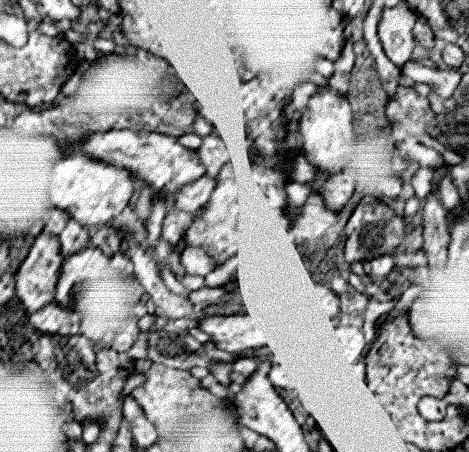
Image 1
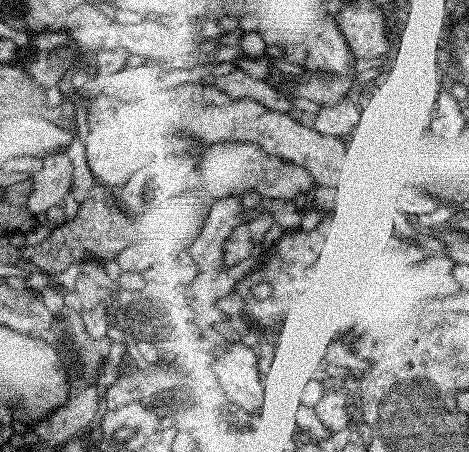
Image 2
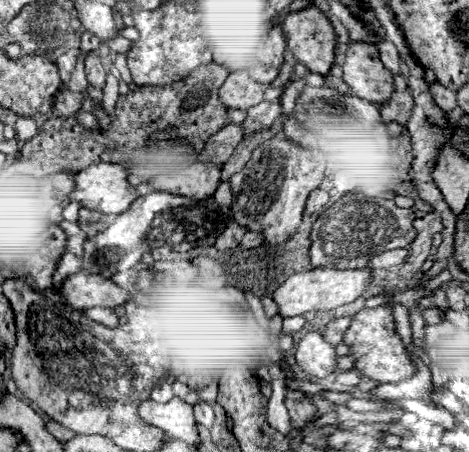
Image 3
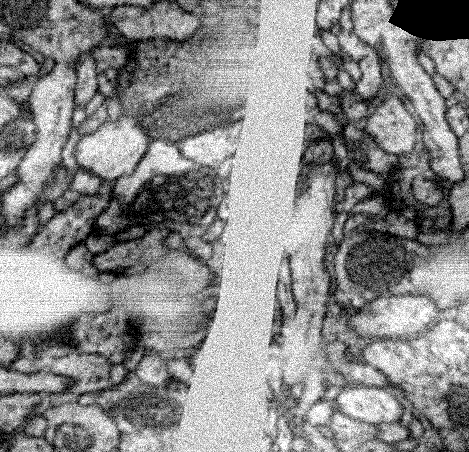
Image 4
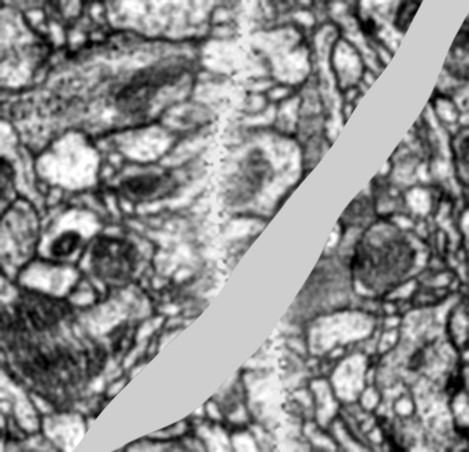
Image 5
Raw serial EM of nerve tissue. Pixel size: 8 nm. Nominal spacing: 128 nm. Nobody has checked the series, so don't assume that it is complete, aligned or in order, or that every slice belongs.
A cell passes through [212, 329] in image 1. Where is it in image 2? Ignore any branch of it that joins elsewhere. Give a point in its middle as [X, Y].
[430, 278]

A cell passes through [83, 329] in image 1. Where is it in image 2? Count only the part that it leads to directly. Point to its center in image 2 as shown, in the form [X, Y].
[96, 326]

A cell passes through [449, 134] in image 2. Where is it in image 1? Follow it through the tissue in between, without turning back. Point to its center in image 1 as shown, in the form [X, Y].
[452, 56]

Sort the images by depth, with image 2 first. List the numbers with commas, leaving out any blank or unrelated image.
2, 4, 3, 5, 1

